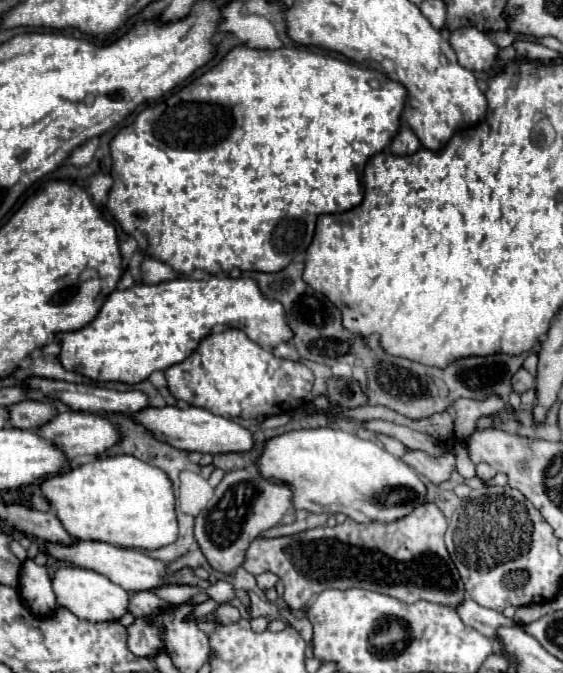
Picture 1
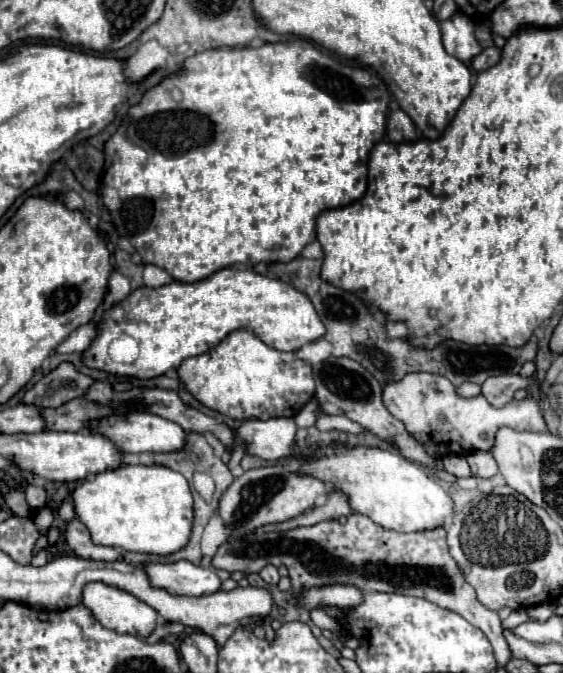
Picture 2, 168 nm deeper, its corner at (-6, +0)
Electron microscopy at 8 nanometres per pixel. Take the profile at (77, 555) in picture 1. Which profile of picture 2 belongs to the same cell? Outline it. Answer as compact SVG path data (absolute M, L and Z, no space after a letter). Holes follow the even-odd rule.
M189 562L175 564L147 564L153 584L169 588L169 592L181 592L183 596L205 596L221 588L221 578L213 568L201 568Z

